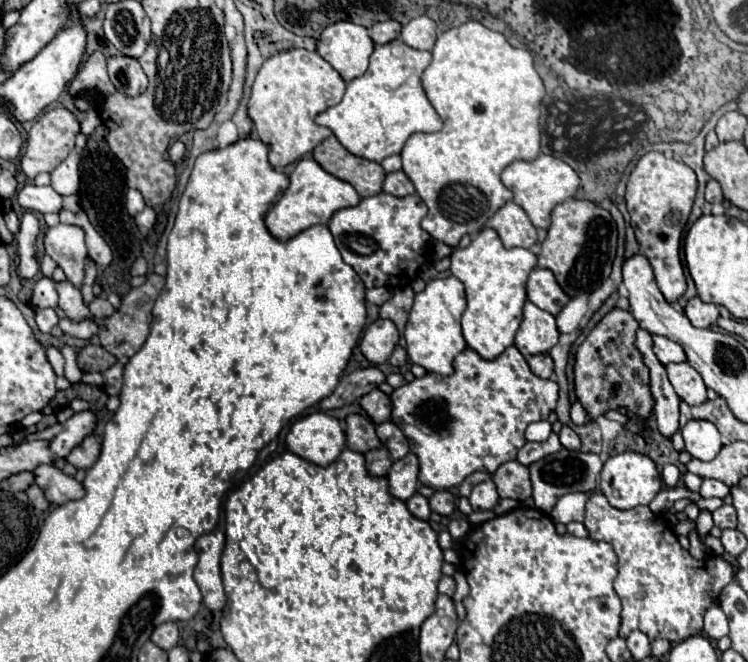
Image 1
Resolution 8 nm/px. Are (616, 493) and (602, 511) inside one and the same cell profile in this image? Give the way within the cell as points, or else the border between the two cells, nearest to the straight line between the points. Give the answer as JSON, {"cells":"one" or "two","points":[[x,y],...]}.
{"cells":"two","points":[[602,493],[604,493],[604,496],[606,496],[608,502],[614,508],[619,508],[620,510],[629,510],[630,508],[642,505]]}

